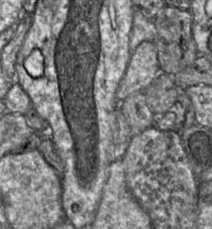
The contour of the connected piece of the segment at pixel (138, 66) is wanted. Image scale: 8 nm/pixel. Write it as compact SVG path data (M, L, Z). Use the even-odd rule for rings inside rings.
M151 41L141 42L131 54L116 91L117 100L122 102L133 92L144 91L160 72L156 45Z

